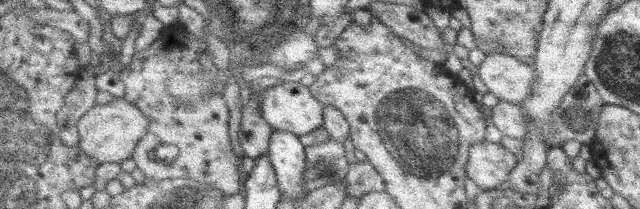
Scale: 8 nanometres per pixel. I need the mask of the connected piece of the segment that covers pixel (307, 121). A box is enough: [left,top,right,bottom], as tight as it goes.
[260,81,324,136]

